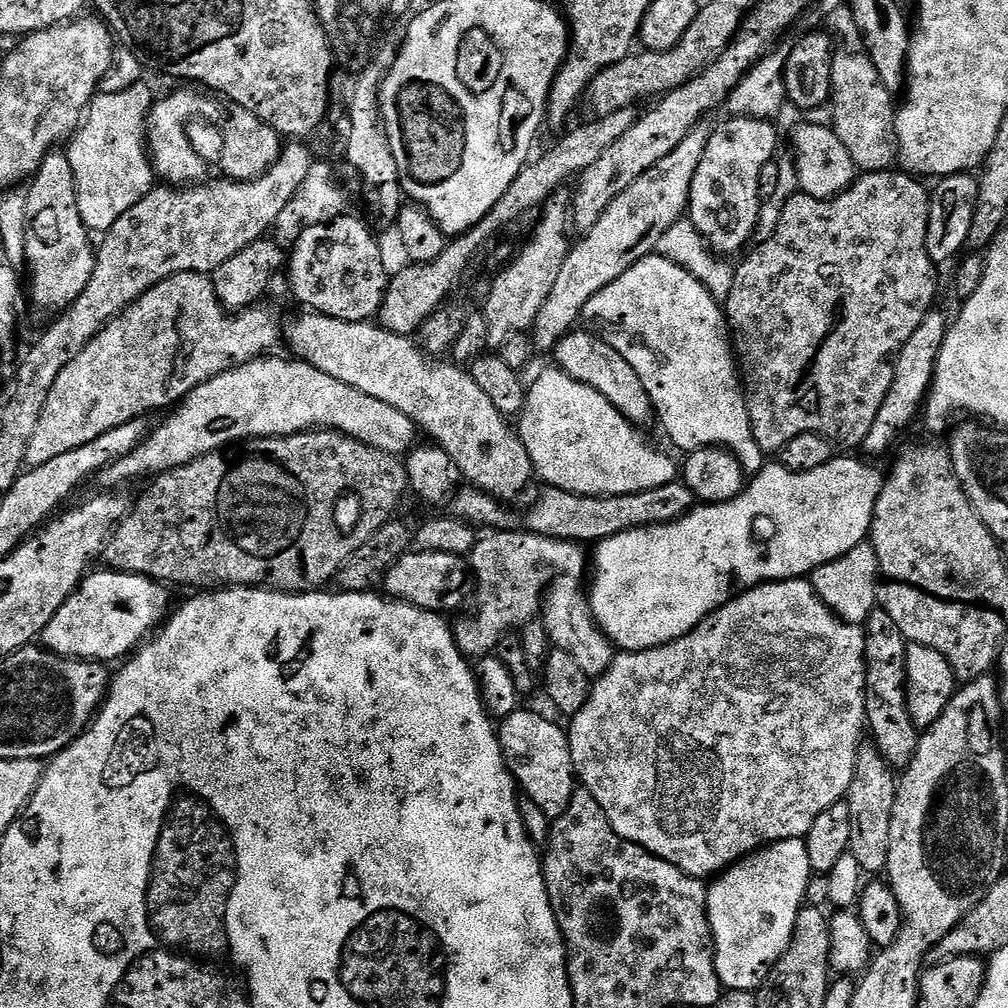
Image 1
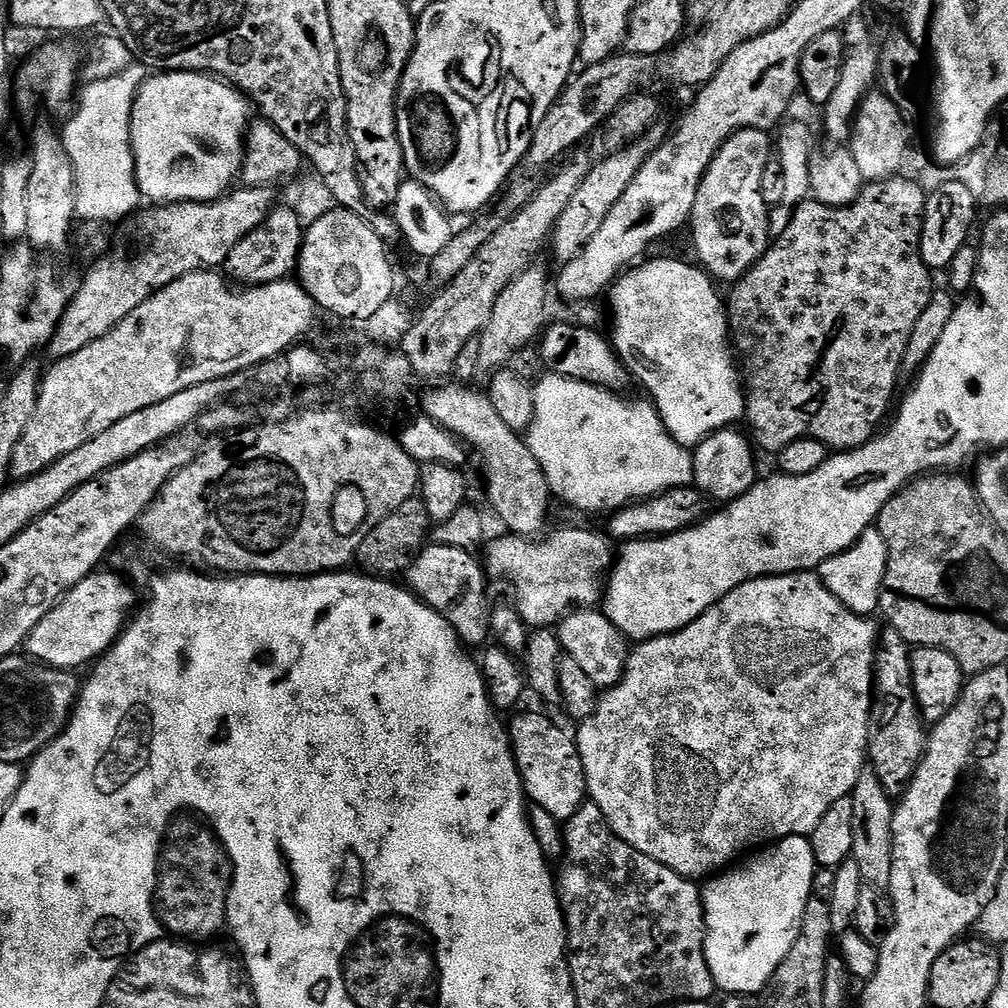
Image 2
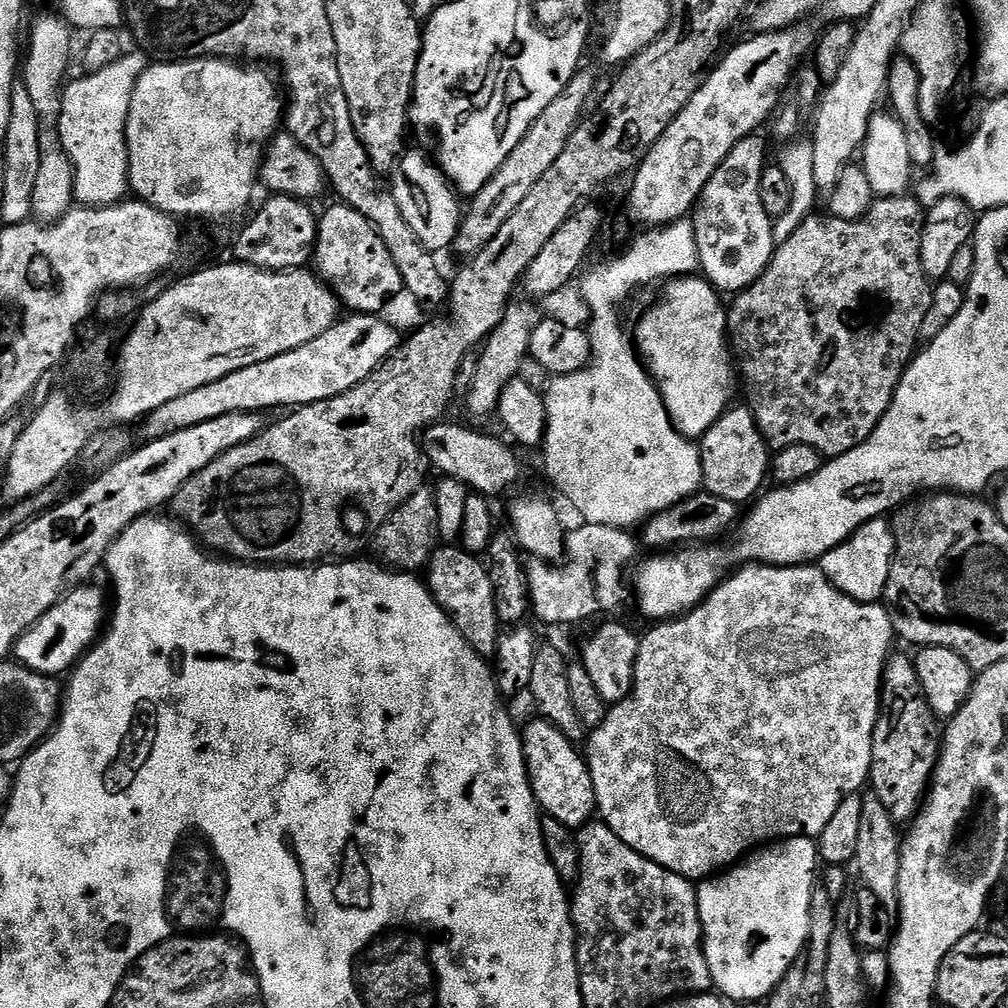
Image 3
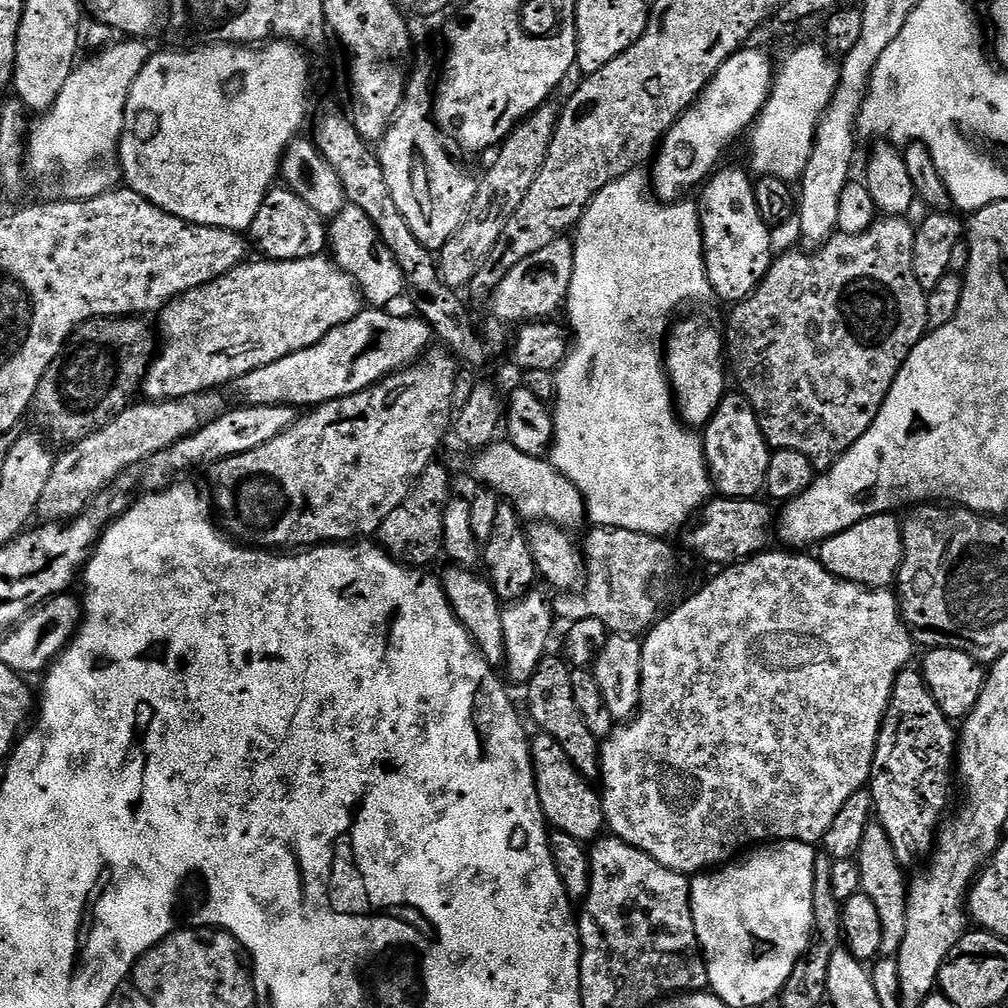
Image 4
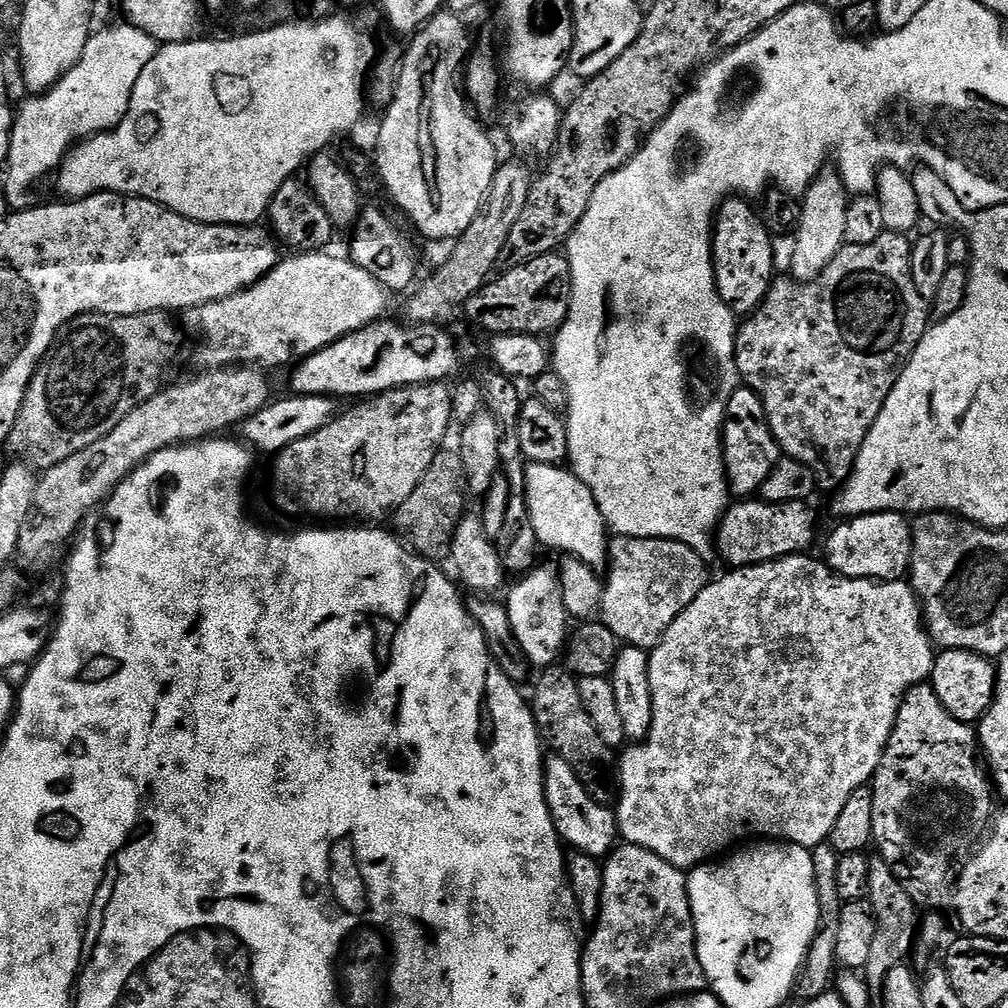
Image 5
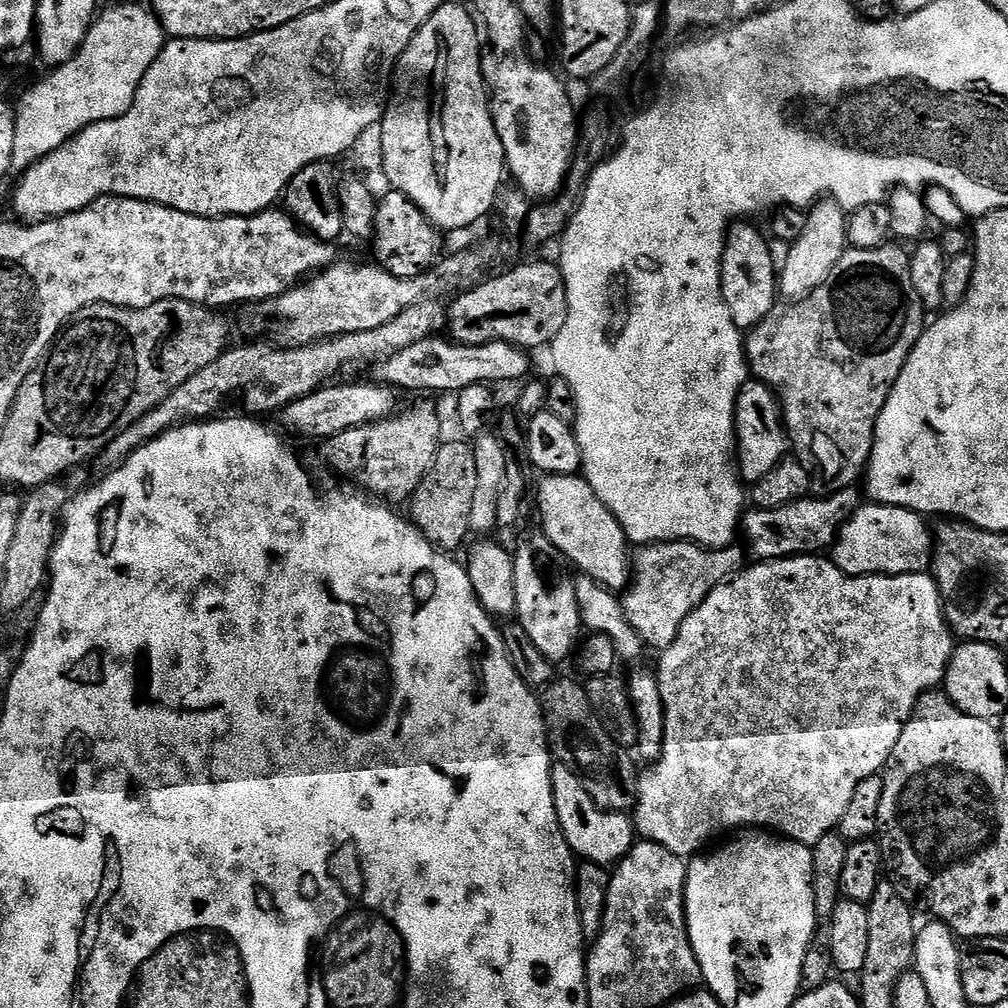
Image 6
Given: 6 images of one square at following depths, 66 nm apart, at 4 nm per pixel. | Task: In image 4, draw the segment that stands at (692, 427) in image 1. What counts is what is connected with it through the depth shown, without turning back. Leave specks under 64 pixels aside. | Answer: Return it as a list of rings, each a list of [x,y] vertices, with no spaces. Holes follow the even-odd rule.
[[[700,316],[679,320],[671,325],[666,337],[666,371],[680,419],[689,426],[704,426],[726,394],[726,340]]]

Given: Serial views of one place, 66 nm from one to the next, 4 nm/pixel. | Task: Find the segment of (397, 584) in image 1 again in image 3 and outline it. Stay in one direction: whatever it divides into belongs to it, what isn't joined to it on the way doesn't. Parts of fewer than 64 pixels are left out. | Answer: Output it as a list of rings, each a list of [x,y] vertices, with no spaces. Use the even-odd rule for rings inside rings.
[[[440,546],[437,547],[436,551],[432,554],[432,559],[428,562],[428,567],[426,569],[426,583],[428,589],[432,591],[433,598],[438,602],[438,606],[442,606],[442,610],[445,612],[449,618],[452,619],[452,624],[458,630],[458,634],[462,634],[462,638],[467,644],[471,646],[474,651],[485,658],[492,658],[496,655],[496,646],[500,642],[500,637],[502,635],[502,625],[500,619],[498,618],[498,610],[494,610],[494,586],[490,582],[490,574],[488,573],[485,561],[481,559],[479,555],[467,552],[466,549],[459,546]]]

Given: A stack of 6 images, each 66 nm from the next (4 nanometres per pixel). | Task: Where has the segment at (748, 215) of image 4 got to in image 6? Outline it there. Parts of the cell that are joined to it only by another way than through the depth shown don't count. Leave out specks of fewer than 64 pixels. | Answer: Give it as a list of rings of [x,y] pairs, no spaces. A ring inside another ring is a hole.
[[[736,222],[729,227],[728,236],[724,240],[722,254],[722,294],[728,303],[730,314],[736,325],[742,330],[756,328],[770,314],[770,310],[778,303],[778,275],[774,270],[773,259],[770,258],[769,237],[759,232],[752,222]]]

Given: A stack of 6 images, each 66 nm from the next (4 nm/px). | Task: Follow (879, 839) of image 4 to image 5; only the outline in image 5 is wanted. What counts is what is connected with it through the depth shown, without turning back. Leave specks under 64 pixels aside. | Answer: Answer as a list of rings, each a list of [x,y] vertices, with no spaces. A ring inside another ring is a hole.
[[[883,858],[870,859],[870,882],[866,899],[872,903],[876,925],[874,926],[874,943],[871,944],[870,959],[862,969],[862,977],[868,984],[872,998],[883,997],[884,979],[894,966],[905,963],[913,955],[914,945],[918,940],[918,906],[910,894],[898,882],[898,878],[890,870]]]

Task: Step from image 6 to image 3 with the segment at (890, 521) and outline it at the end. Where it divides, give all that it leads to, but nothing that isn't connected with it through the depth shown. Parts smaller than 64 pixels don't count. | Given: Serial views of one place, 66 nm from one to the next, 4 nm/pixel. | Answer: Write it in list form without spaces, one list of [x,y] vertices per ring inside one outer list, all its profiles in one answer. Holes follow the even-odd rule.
[[[881,518],[866,522],[846,542],[834,546],[834,550],[819,560],[818,567],[835,588],[842,590],[842,594],[863,604],[874,604],[883,597],[895,556],[896,539],[892,525],[887,519]]]

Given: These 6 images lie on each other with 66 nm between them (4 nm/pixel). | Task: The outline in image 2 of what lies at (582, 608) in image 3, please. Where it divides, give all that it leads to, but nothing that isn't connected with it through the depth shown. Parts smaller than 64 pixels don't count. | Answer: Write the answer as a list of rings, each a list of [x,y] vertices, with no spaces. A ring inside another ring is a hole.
[[[564,528],[549,540],[503,534],[497,540],[487,541],[482,552],[482,563],[493,581],[505,580],[512,587],[516,595],[514,607],[529,629],[552,628],[559,625],[569,612],[577,608],[596,608],[603,601],[608,577],[614,567],[614,544],[601,532],[591,532],[588,528]]]

